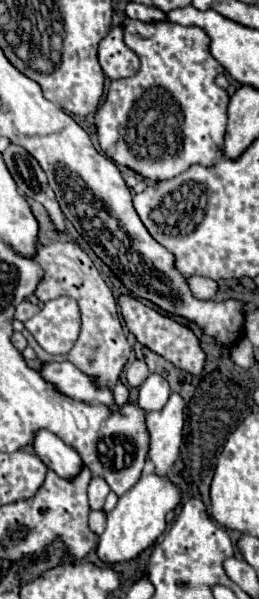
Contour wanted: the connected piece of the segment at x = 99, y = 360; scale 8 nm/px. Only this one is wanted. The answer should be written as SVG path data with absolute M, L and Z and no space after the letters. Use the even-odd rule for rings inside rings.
M53 242L49 246L39 246L35 262L41 264L41 268L45 270L45 278L35 292L37 298L41 302L47 302L49 298L57 298L57 296L75 298L81 308L81 320L83 320L79 340L71 348L69 354L51 356L41 346L33 346L37 358L43 362L69 360L77 368L83 368L83 372L95 372L95 376L103 376L103 380L107 380L107 384L111 384L111 388L115 388L117 378L129 360L131 346L123 334L119 314L117 314L117 304L115 304L115 298L113 298L109 286L99 276L91 258L73 242Z

